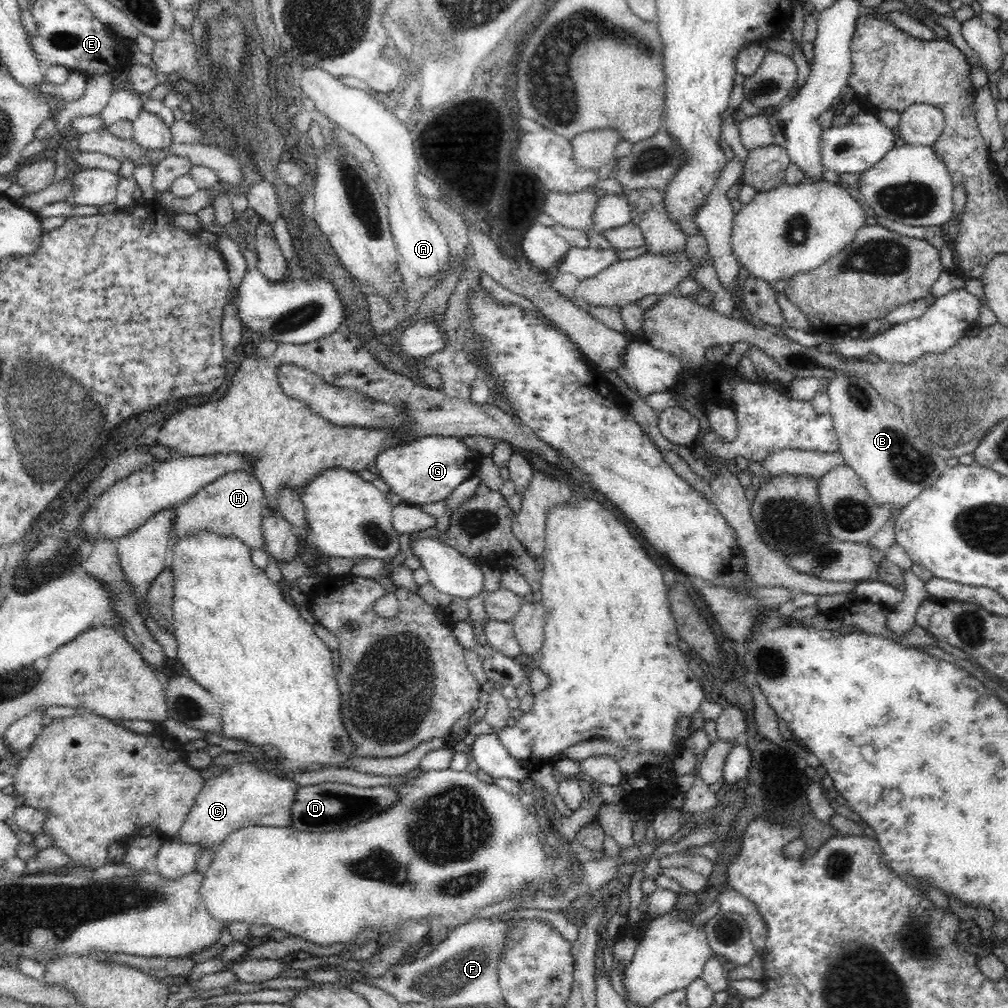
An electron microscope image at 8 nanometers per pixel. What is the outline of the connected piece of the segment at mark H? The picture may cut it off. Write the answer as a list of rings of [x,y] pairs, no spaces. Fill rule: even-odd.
[[[229,472],[207,484],[186,502],[174,508],[170,542],[175,543],[182,537],[189,537],[200,531],[210,531],[224,537],[234,537],[248,548],[264,547],[262,525],[265,507],[262,504],[264,504],[262,486],[252,473]]]

